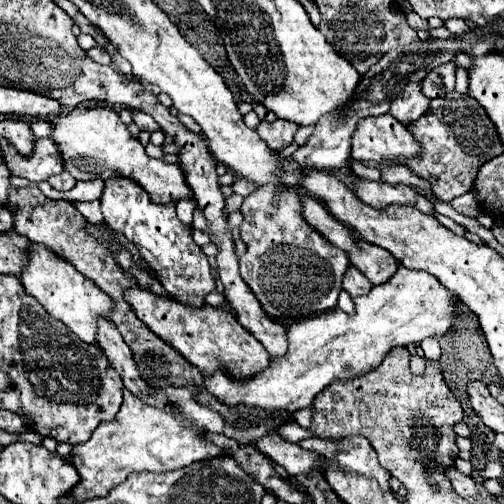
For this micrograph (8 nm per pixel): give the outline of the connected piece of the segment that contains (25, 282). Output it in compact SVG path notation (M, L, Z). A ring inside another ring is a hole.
M34 244L30 264L24 268L22 274L22 286L24 290L34 296L42 308L56 320L64 322L80 340L86 344L96 344L96 330L98 330L98 318L110 318L110 310L114 308L112 298L106 292L100 292L92 280L76 272L72 264L64 262L62 258L54 256L48 248Z

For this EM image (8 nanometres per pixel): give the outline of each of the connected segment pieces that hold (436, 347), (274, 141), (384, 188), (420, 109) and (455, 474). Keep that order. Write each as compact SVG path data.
M428 336L426 340L420 342L420 346L422 346L422 350L424 350L424 354L426 354L428 360L438 360L440 358L440 344L438 344L436 338Z
M276 120L272 124L270 122L260 122L260 126L256 128L256 132L276 152L280 152L282 148L286 148L286 146L292 144L292 138L294 138L296 130L298 130L298 126L292 124L292 122L288 122L288 120Z
M356 178L354 184L356 184L356 196L364 204L376 210L384 210L388 206L416 206L420 198L420 194L412 186L404 186L404 184L390 186L386 182L378 184L372 180L362 180L362 178Z
M412 82L392 102L390 114L406 126L406 124L412 124L412 120L418 120L420 116L424 116L424 112L428 112L428 108L430 108L430 98L426 98L420 92L420 84Z
M448 466L444 474L446 474L446 476L448 476L448 480L452 482L452 488L456 490L456 494L460 494L462 498L468 498L468 496L476 496L476 494L478 494L474 480L472 480L470 476L462 474L460 470L456 470L456 468Z

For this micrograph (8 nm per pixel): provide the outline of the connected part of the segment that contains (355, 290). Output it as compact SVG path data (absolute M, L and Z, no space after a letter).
M348 266L344 278L342 278L342 288L350 294L350 298L356 298L356 296L362 296L362 294L368 294L372 284L370 280L354 266Z

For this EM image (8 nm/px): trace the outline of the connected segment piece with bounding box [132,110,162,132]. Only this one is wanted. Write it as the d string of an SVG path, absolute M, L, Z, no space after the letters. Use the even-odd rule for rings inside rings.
M134 110L134 118L132 118L140 130L148 130L148 132L154 132L154 130L162 130L160 126L156 126L156 120L152 120L152 116L148 116L146 112L140 112L140 110Z

